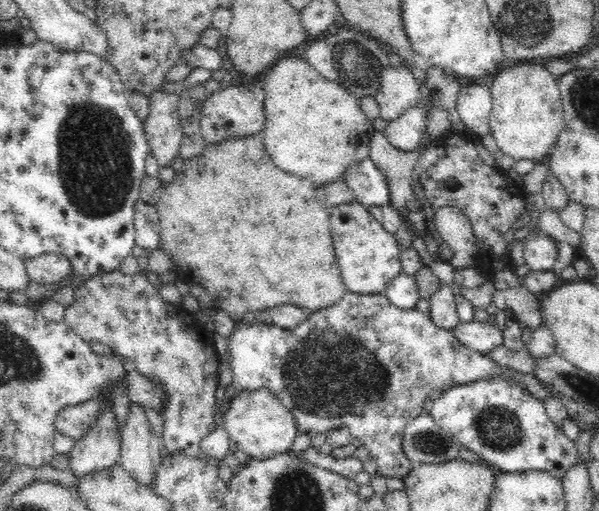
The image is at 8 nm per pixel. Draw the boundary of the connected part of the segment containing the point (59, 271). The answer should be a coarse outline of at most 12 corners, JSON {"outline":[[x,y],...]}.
{"outline":[[50,253],[25,260],[29,279],[49,286],[71,274],[71,263]]}

